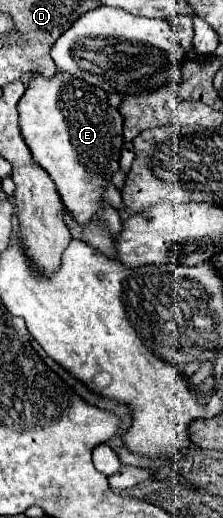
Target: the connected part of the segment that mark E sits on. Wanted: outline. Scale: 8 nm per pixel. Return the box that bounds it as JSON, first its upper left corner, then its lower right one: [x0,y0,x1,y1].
[18,72,124,224]

